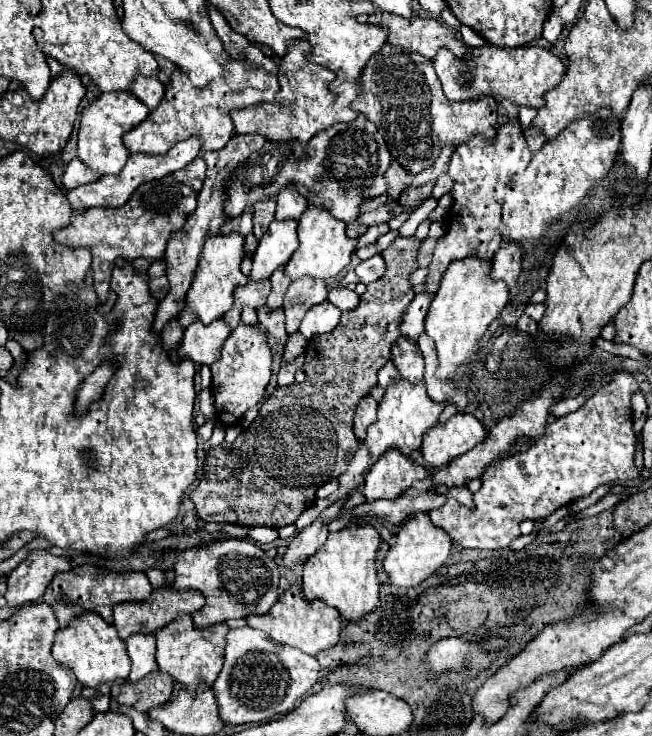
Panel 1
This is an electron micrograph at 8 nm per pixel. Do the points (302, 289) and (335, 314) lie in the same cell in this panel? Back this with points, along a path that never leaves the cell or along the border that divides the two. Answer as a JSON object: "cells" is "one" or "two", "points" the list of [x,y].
{"cells":"two","points":[[299,331],[300,324],[307,315],[307,312],[313,306],[321,304],[321,302],[325,302],[328,299]]}

